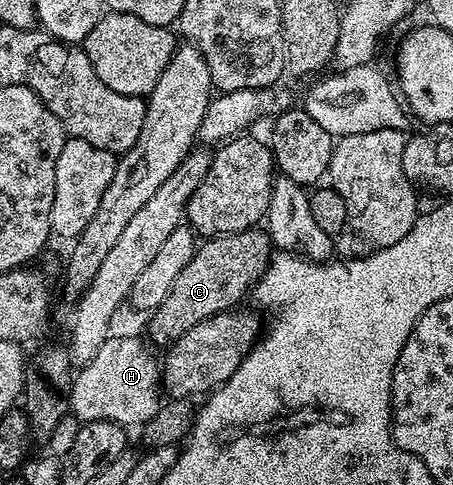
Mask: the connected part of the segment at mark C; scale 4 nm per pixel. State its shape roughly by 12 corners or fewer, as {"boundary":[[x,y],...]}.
{"boundary":[[261,227],[202,240],[150,316],[168,347],[240,306],[269,269]]}

